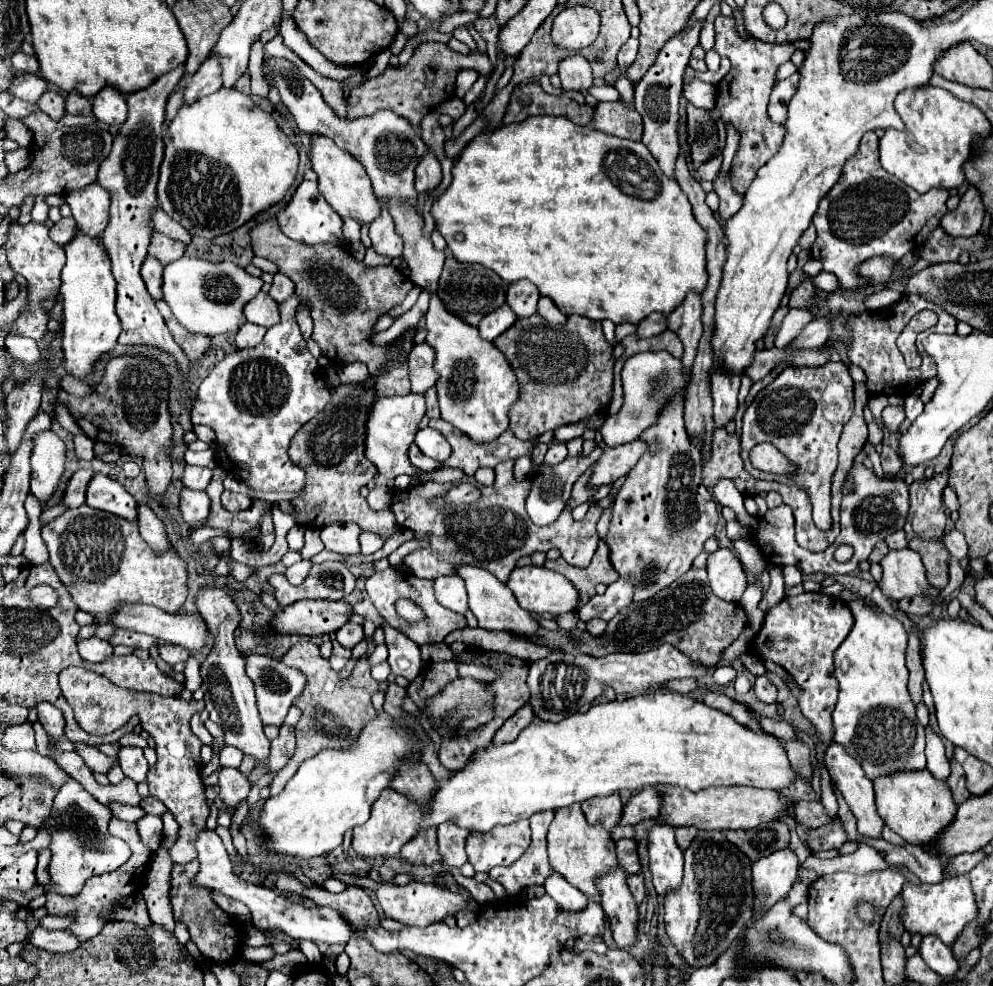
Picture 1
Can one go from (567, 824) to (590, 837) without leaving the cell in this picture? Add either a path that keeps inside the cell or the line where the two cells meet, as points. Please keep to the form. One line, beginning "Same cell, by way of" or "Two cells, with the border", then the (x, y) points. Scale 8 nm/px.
Same cell, by way of (581, 828)

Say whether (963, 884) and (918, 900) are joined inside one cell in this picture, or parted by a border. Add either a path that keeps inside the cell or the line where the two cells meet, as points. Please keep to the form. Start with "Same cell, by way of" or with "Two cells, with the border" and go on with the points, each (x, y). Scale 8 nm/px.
Same cell, by way of (933, 908)

